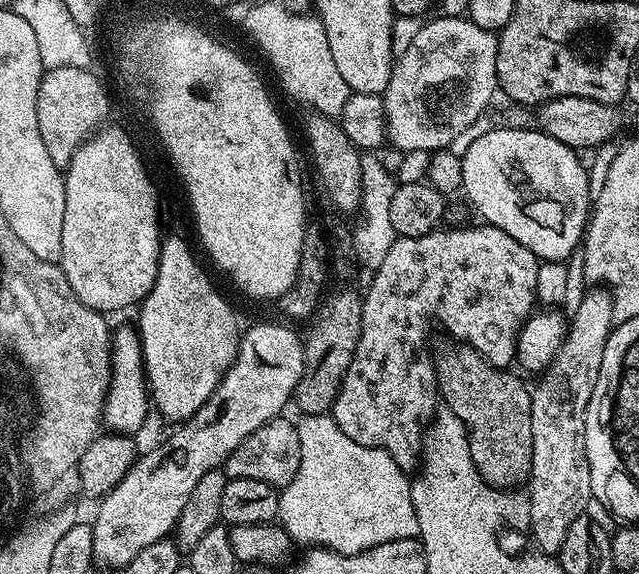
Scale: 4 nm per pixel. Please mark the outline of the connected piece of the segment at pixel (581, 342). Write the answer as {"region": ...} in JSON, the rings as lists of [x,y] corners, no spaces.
{"region":[[[592,288],[581,300],[566,326],[564,343],[552,357],[552,362],[539,375],[540,383],[532,390],[530,404],[530,433],[532,435],[533,456],[528,477],[530,492],[528,502],[530,512],[526,515],[530,521],[530,530],[535,542],[543,553],[554,554],[559,551],[570,524],[578,515],[585,513],[592,498],[590,484],[589,458],[586,456],[586,408],[590,404],[590,396],[594,392],[594,384],[598,384],[598,372],[602,372],[602,352],[606,352],[606,340],[612,334],[614,323],[612,313],[614,304],[612,295],[604,288]]]}

